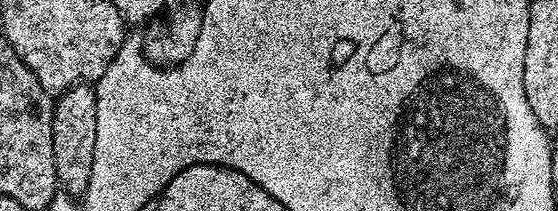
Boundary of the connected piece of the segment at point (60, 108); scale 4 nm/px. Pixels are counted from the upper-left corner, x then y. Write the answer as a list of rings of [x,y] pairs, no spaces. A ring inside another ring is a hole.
[[[78,84],[68,92],[58,93],[51,110],[53,166],[60,189],[82,193],[91,173],[91,155],[95,141],[95,90],[92,85]]]

